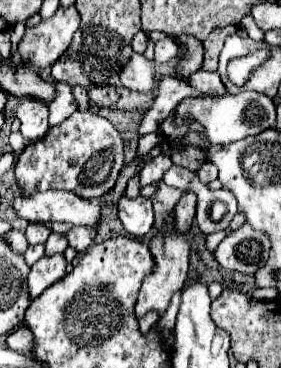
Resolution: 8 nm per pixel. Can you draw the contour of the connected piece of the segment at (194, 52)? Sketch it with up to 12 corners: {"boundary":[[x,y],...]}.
{"boundary":[[176,36],[182,60],[176,78],[188,78],[202,68],[204,44],[190,36]]}

